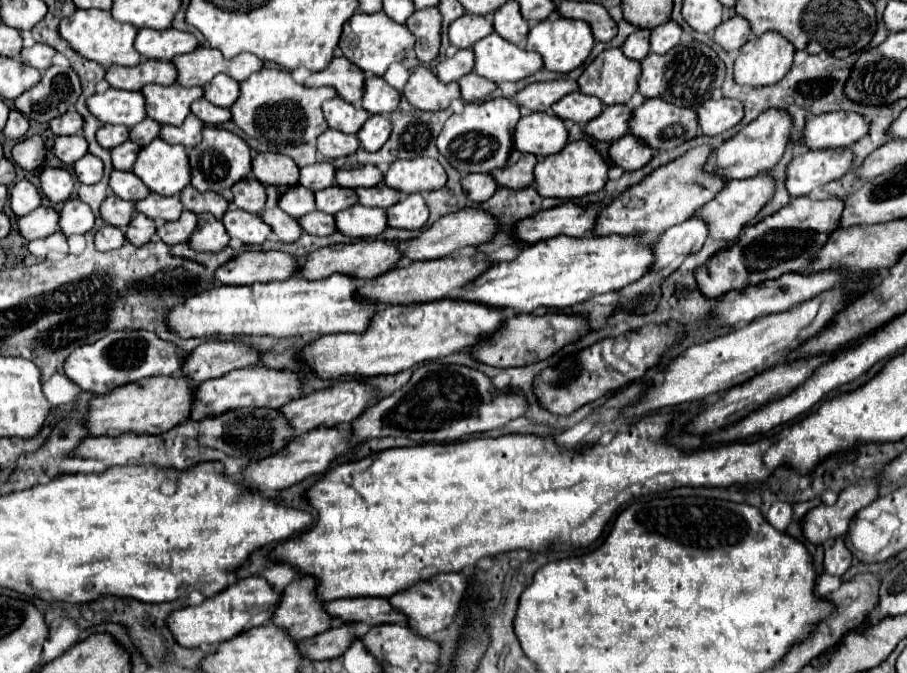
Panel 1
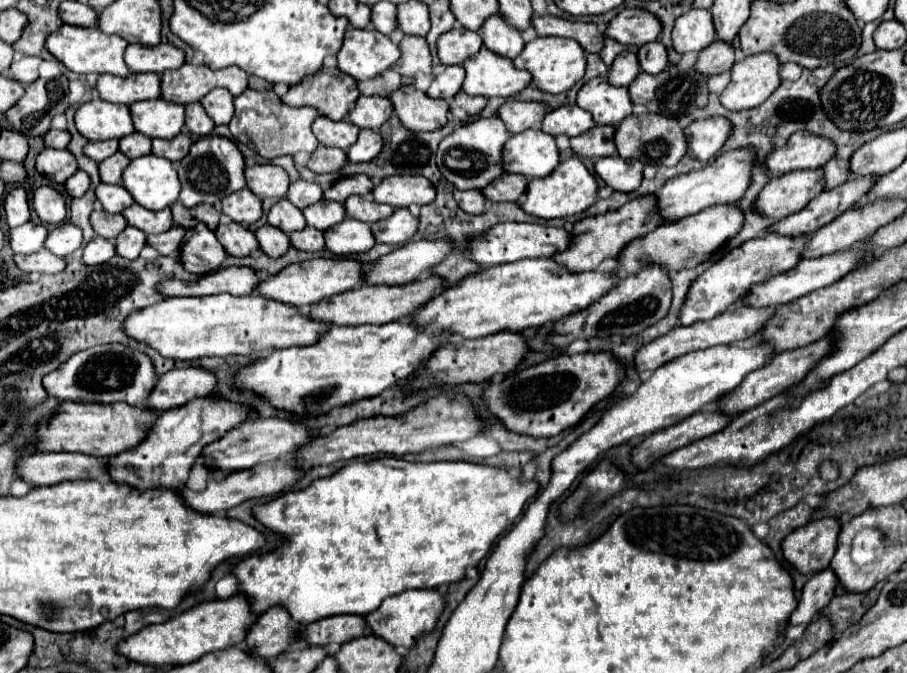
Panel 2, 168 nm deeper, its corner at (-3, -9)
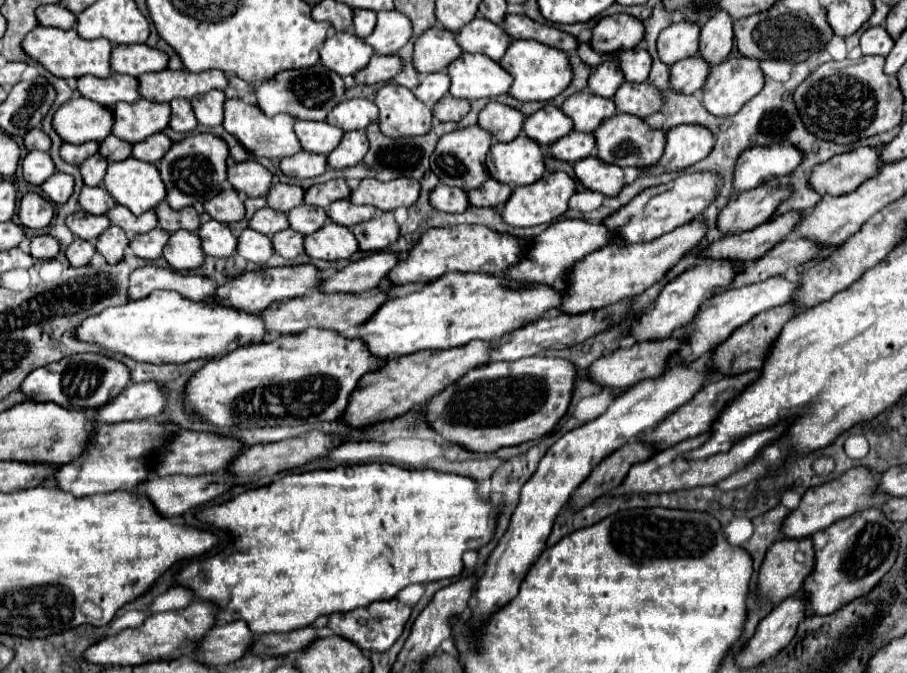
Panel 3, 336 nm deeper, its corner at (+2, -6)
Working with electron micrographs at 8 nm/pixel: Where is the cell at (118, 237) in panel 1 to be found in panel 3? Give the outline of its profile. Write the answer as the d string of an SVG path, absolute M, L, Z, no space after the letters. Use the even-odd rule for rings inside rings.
M74 238L72 244L66 248L66 258L72 266L86 266L90 262L90 258L94 256L96 248L92 242L86 242L86 240L80 240L80 238Z

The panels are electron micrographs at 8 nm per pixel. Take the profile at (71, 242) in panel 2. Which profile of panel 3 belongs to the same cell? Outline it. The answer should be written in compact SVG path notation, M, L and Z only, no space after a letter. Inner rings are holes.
M44 234L44 236L36 236L32 238L30 242L30 254L32 258L36 260L48 260L48 258L54 258L58 254L60 246L58 246L58 240L54 240L52 236Z

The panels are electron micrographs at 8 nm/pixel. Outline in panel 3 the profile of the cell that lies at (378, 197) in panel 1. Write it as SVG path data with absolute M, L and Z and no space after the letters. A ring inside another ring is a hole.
M336 200L332 206L328 206L326 214L332 222L346 226L346 228L352 228L364 220L370 220L372 216L376 216L380 212L372 206L354 206L348 200Z

